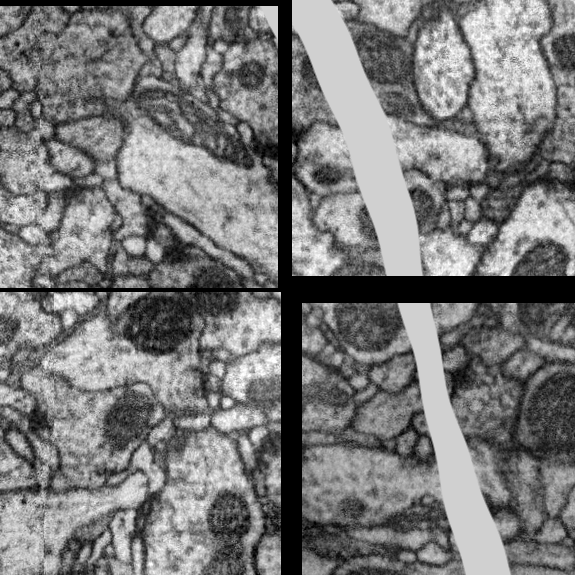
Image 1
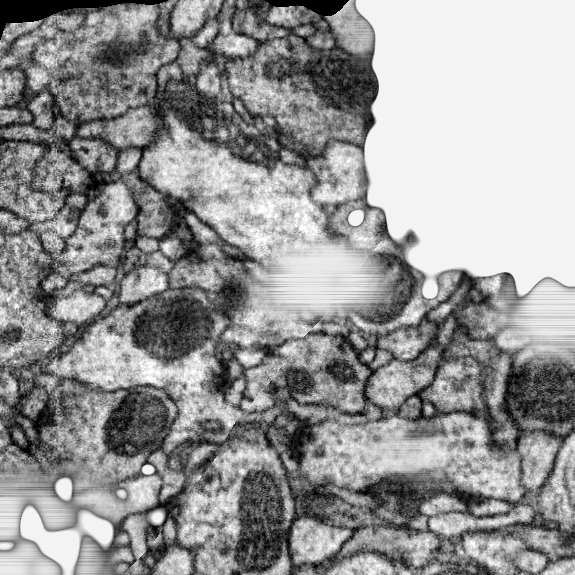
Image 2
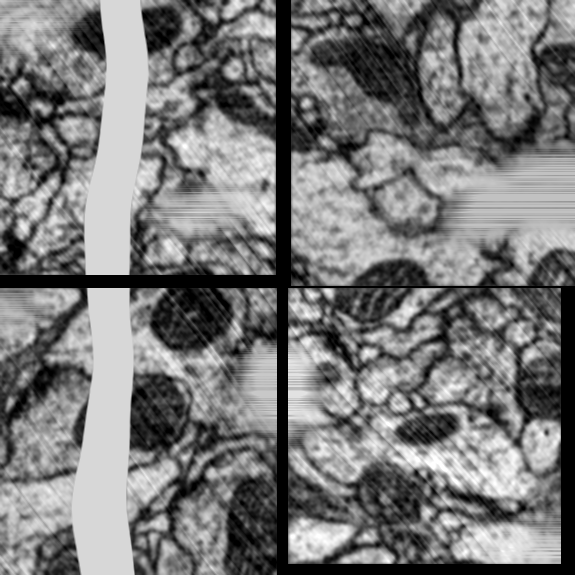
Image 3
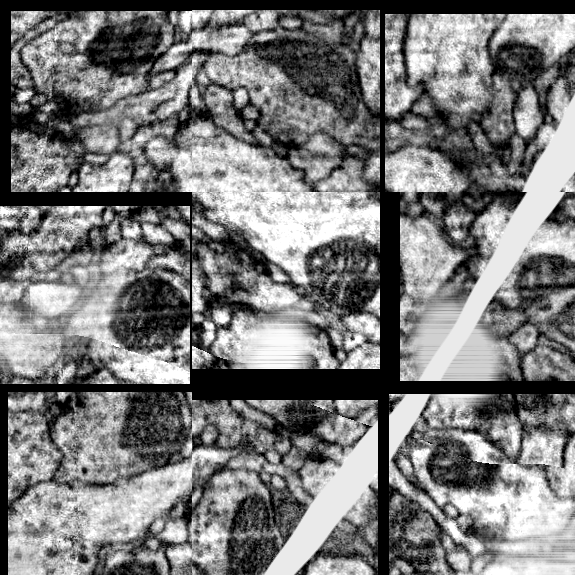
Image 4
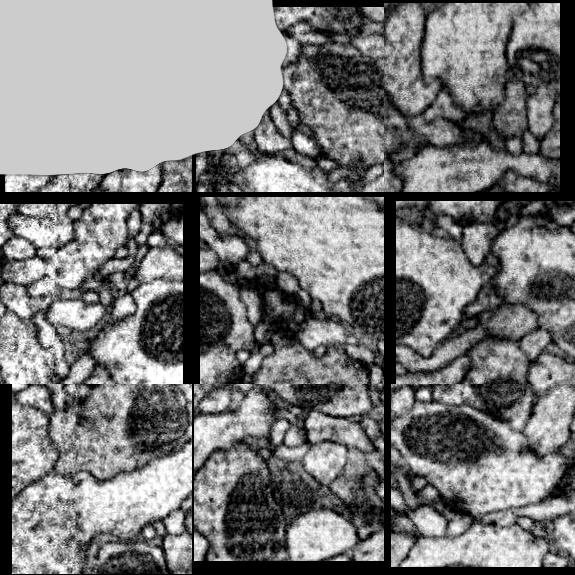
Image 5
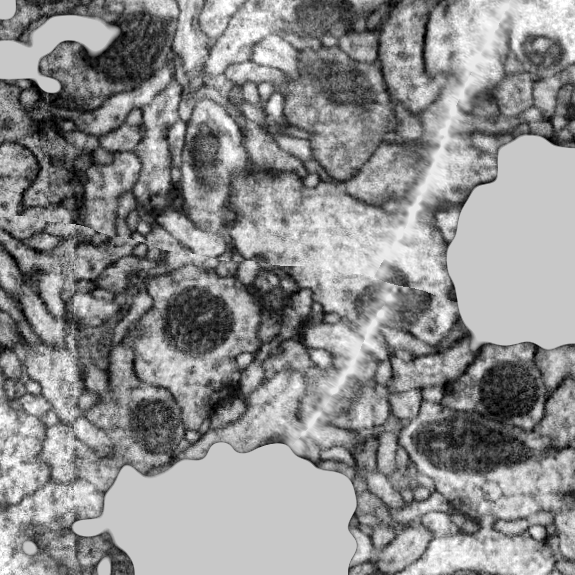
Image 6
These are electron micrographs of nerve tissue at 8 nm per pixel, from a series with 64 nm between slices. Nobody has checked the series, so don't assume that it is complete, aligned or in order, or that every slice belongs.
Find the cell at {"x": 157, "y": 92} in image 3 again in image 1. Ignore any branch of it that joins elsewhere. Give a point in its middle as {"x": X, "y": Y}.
{"x": 101, "y": 137}

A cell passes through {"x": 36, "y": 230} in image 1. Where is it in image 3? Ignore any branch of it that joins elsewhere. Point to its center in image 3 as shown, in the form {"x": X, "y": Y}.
{"x": 22, "y": 230}

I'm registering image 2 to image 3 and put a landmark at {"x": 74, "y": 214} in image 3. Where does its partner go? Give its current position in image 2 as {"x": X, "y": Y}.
{"x": 102, "y": 236}

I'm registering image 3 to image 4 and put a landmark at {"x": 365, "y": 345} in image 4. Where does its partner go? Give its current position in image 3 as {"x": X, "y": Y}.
{"x": 382, "y": 356}

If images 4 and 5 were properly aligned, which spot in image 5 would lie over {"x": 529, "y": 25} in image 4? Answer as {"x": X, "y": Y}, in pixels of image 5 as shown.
{"x": 546, "y": 31}

